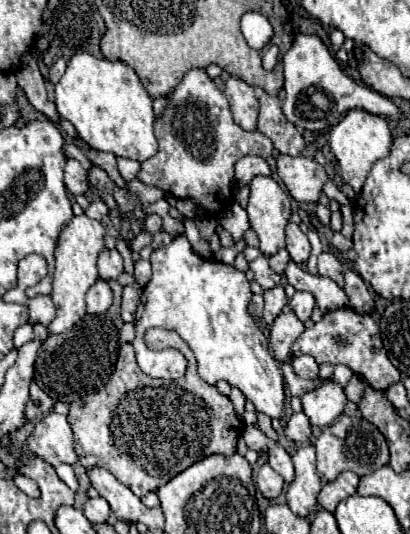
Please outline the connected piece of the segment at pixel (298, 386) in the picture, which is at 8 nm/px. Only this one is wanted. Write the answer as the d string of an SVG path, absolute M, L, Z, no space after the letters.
M286 360L286 362L282 362L282 374L284 374L284 380L286 380L286 384L288 384L288 390L290 390L290 394L292 396L304 396L304 392L310 392L312 388L316 388L316 384L322 384L322 380L318 378L318 380L314 380L314 382L310 382L310 380L302 380L300 376L296 376L296 372L292 370L292 364Z

